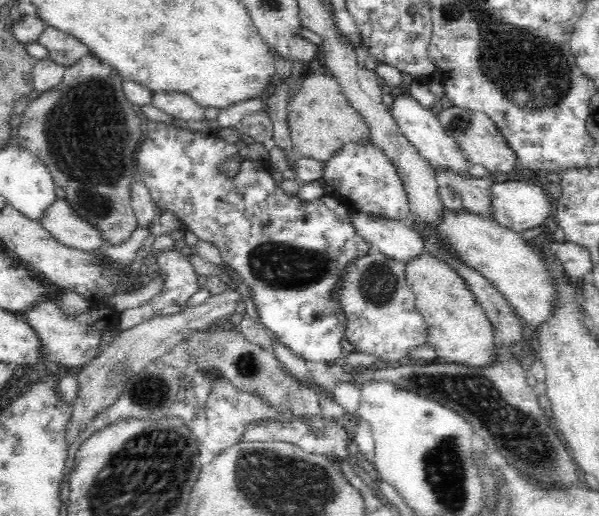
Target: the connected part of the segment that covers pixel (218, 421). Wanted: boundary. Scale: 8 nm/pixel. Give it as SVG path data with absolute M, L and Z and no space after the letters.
M219 379L215 388L212 389L208 396L208 404L204 406L204 417L208 420L208 436L204 438L204 446L210 452L210 456L218 456L220 450L238 443L237 438L244 433L246 424L252 424L253 420L264 417L264 419L280 419L282 421L290 421L294 419L293 414L289 412L280 412L277 408L268 406L263 400L258 399L246 392L238 391L235 386L228 382L223 382Z

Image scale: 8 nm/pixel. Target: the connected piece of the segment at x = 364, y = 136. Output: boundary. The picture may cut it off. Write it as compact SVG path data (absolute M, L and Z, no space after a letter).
M315 73L306 77L300 90L289 98L287 115L292 148L296 148L298 156L326 163L346 144L373 143L365 120L343 95L334 76Z

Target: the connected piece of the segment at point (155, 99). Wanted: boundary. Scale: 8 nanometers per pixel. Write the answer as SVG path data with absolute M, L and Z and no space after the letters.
M154 92L152 94L152 106L163 110L166 114L178 120L199 120L204 122L204 110L199 104L194 102L187 94L180 92Z

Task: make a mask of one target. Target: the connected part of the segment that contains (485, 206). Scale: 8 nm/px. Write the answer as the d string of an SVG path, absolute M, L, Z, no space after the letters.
M436 172L446 174L448 186L460 193L462 208L480 218L494 219L492 211L492 179L486 176L482 178L458 178L449 172Z

